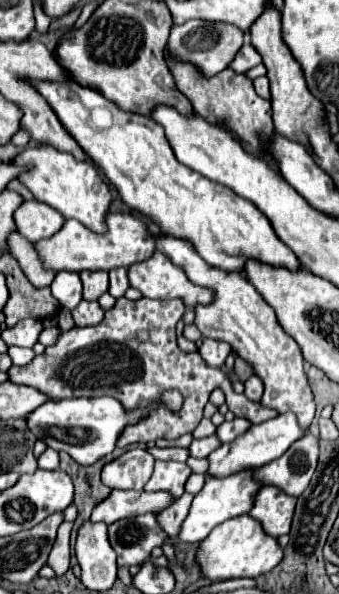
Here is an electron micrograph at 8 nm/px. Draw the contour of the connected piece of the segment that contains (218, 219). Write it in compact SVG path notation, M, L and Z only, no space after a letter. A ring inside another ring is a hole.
M36 81L34 87L44 95L78 145L118 189L122 201L152 219L168 235L188 239L210 267L240 275L244 275L246 261L250 259L290 271L302 267L294 251L274 235L270 221L254 203L226 191L226 187L218 187L218 183L210 183L204 175L190 171L178 161L162 125L152 117L122 111L98 91L80 87L74 81Z

